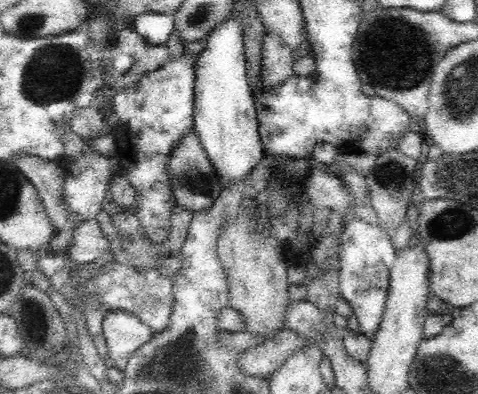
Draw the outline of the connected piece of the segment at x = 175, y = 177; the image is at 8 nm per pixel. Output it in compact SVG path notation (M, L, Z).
M190 131L184 135L179 146L175 146L169 154L169 178L171 178L171 188L177 205L185 207L192 213L207 211L209 207L218 199L224 189L216 169L213 168L209 156L205 153L197 134Z

